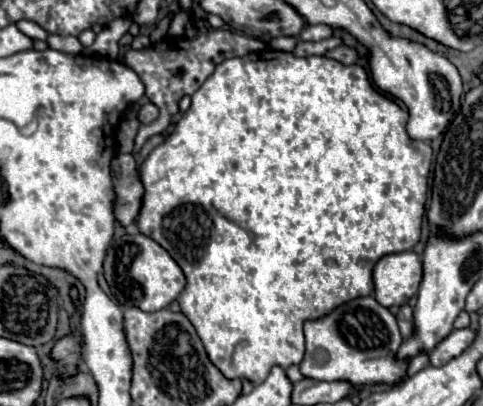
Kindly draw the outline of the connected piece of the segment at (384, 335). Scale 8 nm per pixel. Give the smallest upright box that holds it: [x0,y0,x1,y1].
[300,296,408,386]

